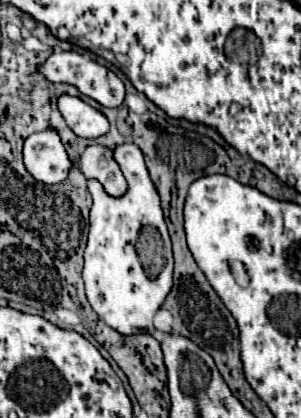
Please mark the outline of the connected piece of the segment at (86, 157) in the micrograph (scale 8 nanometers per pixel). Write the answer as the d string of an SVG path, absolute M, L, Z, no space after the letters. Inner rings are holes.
M88 146L80 158L80 168L86 178L96 178L110 196L126 194L126 178L112 158L112 148Z

